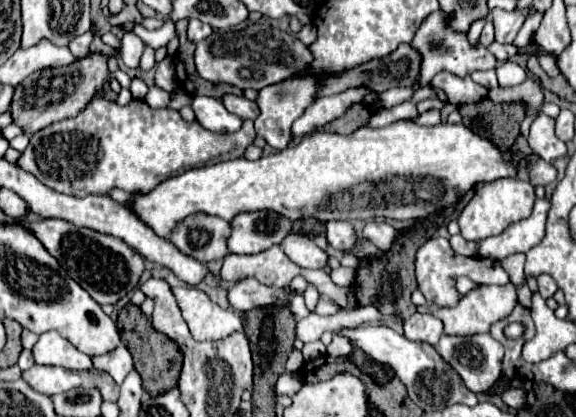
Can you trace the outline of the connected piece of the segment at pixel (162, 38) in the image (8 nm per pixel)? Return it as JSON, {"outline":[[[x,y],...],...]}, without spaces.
{"outline":[[[165,17],[163,27],[155,29],[155,31],[143,31],[141,25],[135,25],[135,33],[153,49],[159,49],[163,45],[167,45],[173,37],[175,37],[175,23],[171,17]]]}

